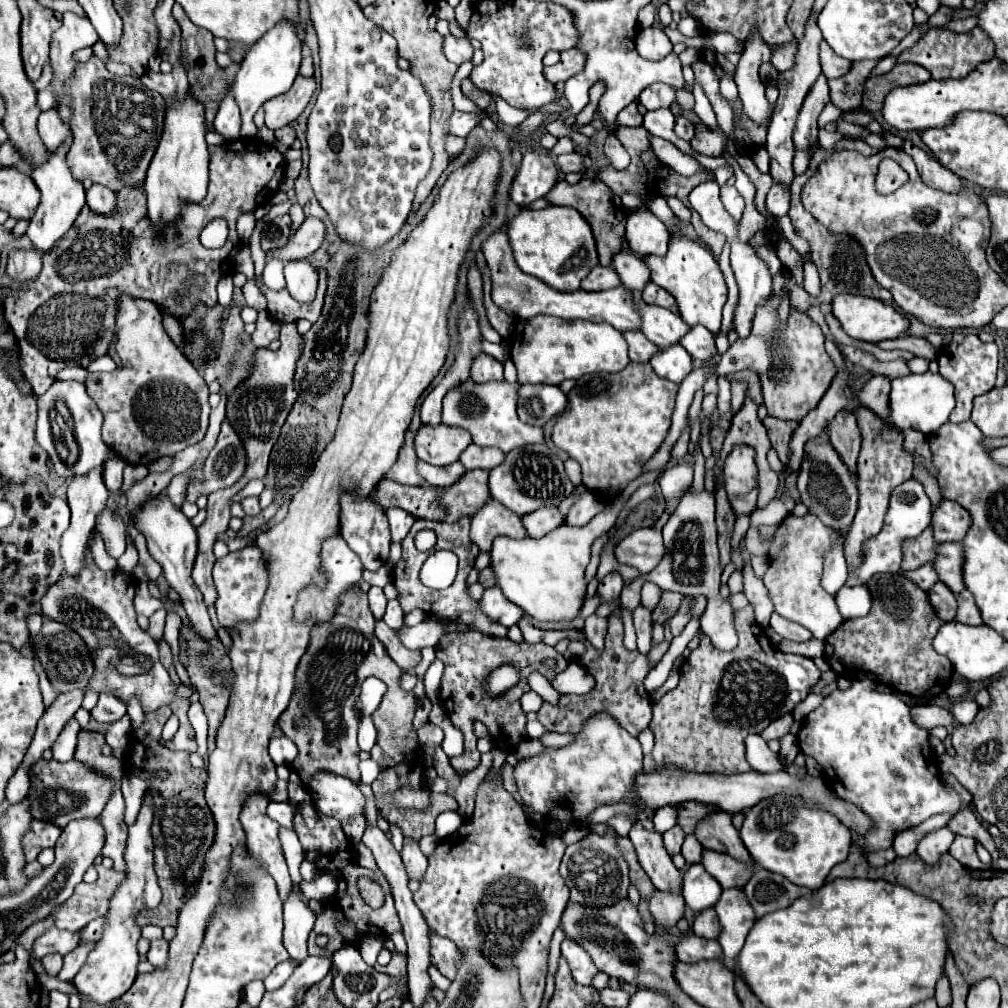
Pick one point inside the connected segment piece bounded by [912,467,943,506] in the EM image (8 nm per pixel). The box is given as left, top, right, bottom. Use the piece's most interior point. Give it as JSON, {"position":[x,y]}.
{"position":[931,487]}

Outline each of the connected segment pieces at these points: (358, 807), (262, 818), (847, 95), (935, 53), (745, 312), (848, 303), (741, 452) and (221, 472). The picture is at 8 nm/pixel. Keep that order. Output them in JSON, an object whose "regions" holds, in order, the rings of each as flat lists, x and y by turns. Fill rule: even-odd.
{"regions":[[[316,773,308,783,312,803,326,815,344,823,352,815,362,815,364,797,356,783,336,773]],[[252,793,248,801,244,801,244,809,240,813,240,823,246,831,246,841,248,849,256,859,262,861,262,865,268,869,268,873,276,879,278,893,282,899,288,897,292,889,292,879,288,875,288,865,284,861,282,845,278,839,278,829,276,821,266,817,266,805,268,805,268,795,266,793]],[[856,61,850,69,840,79,830,79,830,97,832,103,842,111,852,111,860,107,862,93,864,93,864,81,870,77,870,71,878,65,878,61]],[[974,27,968,33,956,33,950,29,930,29,912,49,906,49,898,55,896,63,918,63,932,73,934,79,960,79,970,73,978,63,994,57,992,39,980,29]],[[738,241,732,243,730,265,740,289,734,329,740,333,740,337,746,337,752,327,754,309,766,295,772,293,772,275,768,271,768,265,756,255,756,251,750,245]],[[836,295,836,299,832,301,832,313,842,323,842,329,852,339,860,339,860,341,868,341,868,343,896,339,902,333,906,333,908,325,910,325,906,315,896,311,892,305,870,299,870,297,862,297,862,295]],[[738,445,724,461,724,487,736,515,750,515,758,499,758,469,756,451,748,445]],[[224,419,218,443,204,463,204,481,188,485,188,501,194,503,198,495,210,495,216,489,234,485,244,475,244,465,244,443,240,441,240,437,236,437,232,425,228,425,228,419]]]}

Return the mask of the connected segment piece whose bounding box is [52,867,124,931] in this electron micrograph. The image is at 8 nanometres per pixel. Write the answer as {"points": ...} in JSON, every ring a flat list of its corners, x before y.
{"points":[[100,867,98,879,94,883,90,885,80,883,74,895,52,911,56,919,56,926,59,929,68,929,68,931,80,931,92,919,106,915,110,897,122,879,124,879,124,873]]}

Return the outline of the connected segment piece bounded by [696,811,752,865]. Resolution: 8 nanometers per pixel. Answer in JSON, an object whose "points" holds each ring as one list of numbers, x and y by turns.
{"points":[[716,811,702,819,696,827,696,839,702,843,702,847,720,849,730,857,736,857,738,861,748,861,748,865,752,865,752,857,744,847,738,829,732,825,732,815,724,811]]}

